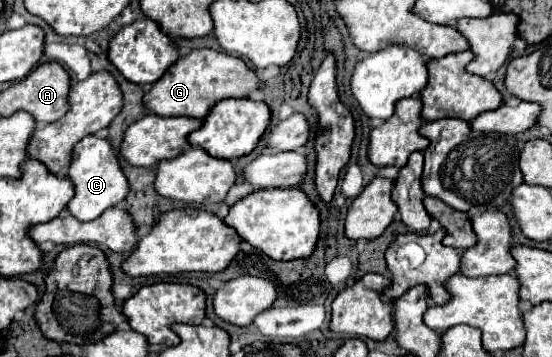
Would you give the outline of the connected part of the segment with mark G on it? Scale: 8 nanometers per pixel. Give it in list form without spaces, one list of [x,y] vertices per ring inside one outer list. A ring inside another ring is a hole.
[[[195,49],[189,55],[181,57],[169,71],[163,75],[161,81],[153,85],[149,93],[145,93],[145,105],[149,111],[155,111],[161,117],[197,117],[203,119],[215,103],[227,97],[249,97],[255,89],[261,87],[261,79],[255,71],[247,69],[245,61],[215,49]]]

